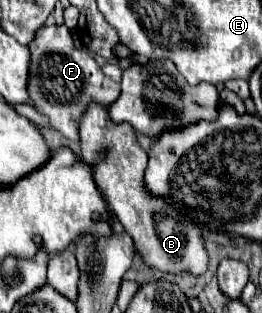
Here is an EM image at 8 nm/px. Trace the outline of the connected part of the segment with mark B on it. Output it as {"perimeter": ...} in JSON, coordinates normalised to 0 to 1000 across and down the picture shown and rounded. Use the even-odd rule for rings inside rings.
{"perimeter":[[[347,323],[302,387],[302,463],[309,502],[363,534],[363,578],[408,629],[424,674],[447,681],[469,732],[508,757],[515,796],[546,815],[553,840],[645,872],[782,872],[790,808],[775,789],[767,732],[737,706],[691,693],[691,681],[660,674],[622,636],[592,636],[553,610],[546,546],[561,534],[561,489],[531,470],[508,406],[492,393],[431,393],[416,374],[416,342]],[[393,476],[424,482],[401,508],[378,508],[370,489]]]}

